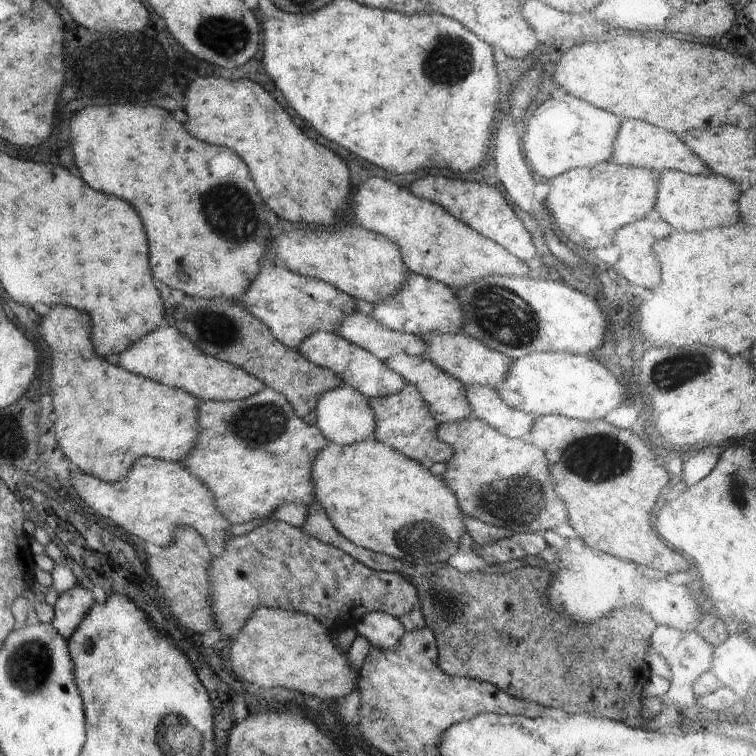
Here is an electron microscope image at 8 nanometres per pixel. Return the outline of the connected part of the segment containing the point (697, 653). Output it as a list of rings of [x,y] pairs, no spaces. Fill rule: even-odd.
[[[657,625],[655,628],[651,636],[652,650],[664,656],[664,660],[668,662],[672,671],[670,687],[660,697],[663,709],[681,711],[683,708],[692,708],[696,705],[697,698],[694,696],[692,685],[702,672],[710,668],[710,662],[712,662],[712,644],[705,639],[702,631],[681,631],[666,625]]]

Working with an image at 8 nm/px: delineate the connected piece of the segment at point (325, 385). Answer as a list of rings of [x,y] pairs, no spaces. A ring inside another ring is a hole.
[[[184,296],[184,300],[174,312],[174,318],[180,333],[188,340],[192,340],[196,348],[200,348],[208,356],[243,368],[247,373],[259,378],[266,387],[280,392],[280,395],[288,400],[296,416],[301,419],[316,410],[320,394],[343,385],[340,376],[336,376],[332,370],[307,361],[299,349],[284,346],[270,332],[266,324],[239,303],[224,298],[201,299]],[[256,354],[262,358],[262,364],[258,362]],[[260,368],[262,368],[262,376],[260,376]]]

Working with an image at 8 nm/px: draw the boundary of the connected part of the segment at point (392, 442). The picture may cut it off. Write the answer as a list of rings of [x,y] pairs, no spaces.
[[[407,382],[400,392],[392,396],[370,397],[368,404],[376,418],[375,436],[378,442],[392,446],[400,454],[414,458],[426,468],[430,468],[436,462],[446,462],[452,456],[452,448],[448,448],[448,444],[438,438],[439,425],[417,391],[417,387],[412,383]]]

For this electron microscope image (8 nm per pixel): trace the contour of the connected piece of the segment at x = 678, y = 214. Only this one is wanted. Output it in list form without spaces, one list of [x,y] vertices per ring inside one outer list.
[[[660,172],[660,188],[656,198],[656,212],[662,220],[672,224],[674,230],[692,234],[708,228],[724,228],[738,222],[738,184],[724,176],[690,176],[682,172]]]

